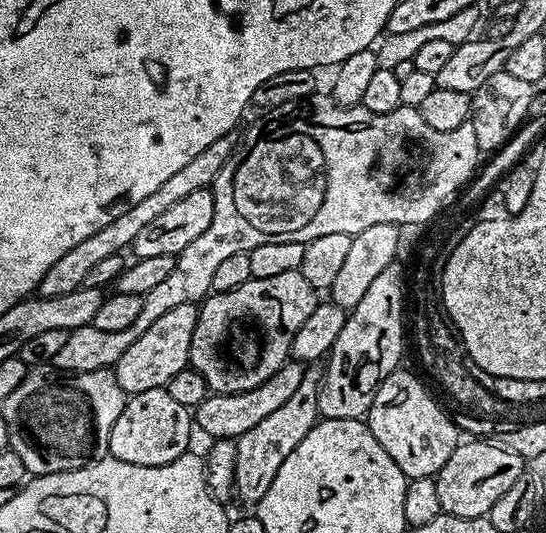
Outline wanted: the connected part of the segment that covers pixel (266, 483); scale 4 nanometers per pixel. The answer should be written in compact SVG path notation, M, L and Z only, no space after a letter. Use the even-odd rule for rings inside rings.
M312 363L304 370L302 384L294 391L294 396L278 411L266 415L255 427L250 427L242 436L235 438L236 462L234 463L235 496L244 501L259 503L262 495L270 491L270 483L274 483L274 475L282 468L282 463L310 435L310 431L321 420L318 399L320 398L320 382L322 380L322 369L319 364Z

